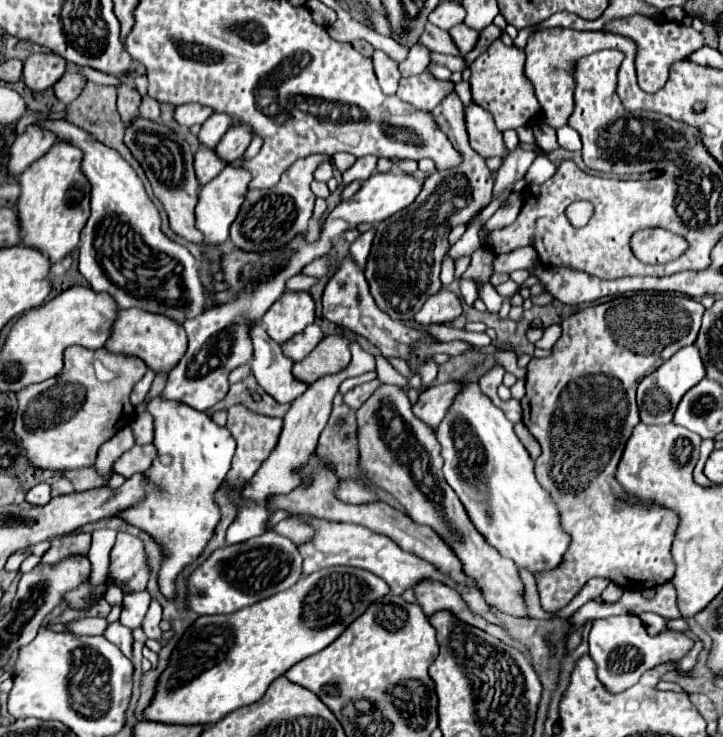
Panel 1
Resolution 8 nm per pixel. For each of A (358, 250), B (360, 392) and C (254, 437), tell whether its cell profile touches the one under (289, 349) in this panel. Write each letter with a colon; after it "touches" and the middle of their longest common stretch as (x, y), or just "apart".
A: apart
B: apart
C: apart

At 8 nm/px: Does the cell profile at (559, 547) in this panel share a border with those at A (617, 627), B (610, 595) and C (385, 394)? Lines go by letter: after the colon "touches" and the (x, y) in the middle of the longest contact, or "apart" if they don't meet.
A: apart
B: apart
C: touches (465, 506)

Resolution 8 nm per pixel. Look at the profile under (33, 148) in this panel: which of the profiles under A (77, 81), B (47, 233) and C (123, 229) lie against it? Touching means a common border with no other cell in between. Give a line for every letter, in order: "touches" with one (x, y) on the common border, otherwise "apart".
A: apart
B: touches (35, 161)
C: touches (46, 130)

